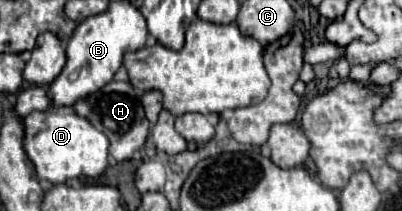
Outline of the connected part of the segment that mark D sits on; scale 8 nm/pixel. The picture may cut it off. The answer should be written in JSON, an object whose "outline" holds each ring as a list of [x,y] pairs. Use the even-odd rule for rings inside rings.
{"outline":[[[53,109],[53,111],[35,111],[23,119],[25,123],[25,151],[35,165],[37,179],[47,179],[49,183],[65,183],[65,179],[87,175],[99,177],[107,169],[107,147],[109,139],[97,131],[85,117],[79,117],[73,109]]]}

